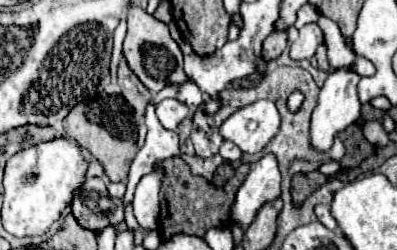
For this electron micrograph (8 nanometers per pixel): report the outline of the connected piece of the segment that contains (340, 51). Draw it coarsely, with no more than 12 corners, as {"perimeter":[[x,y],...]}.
{"perimeter":[[320,16],[330,68],[356,60],[338,24]]}

